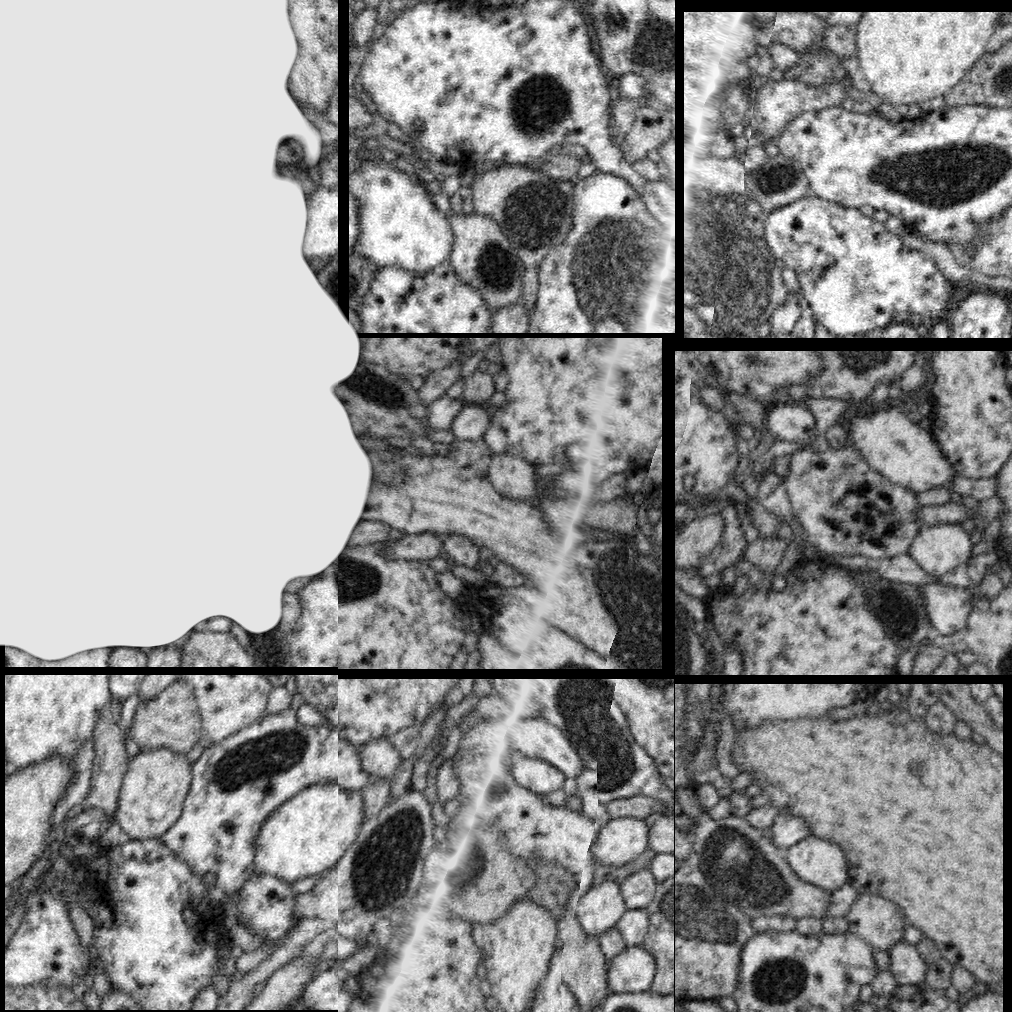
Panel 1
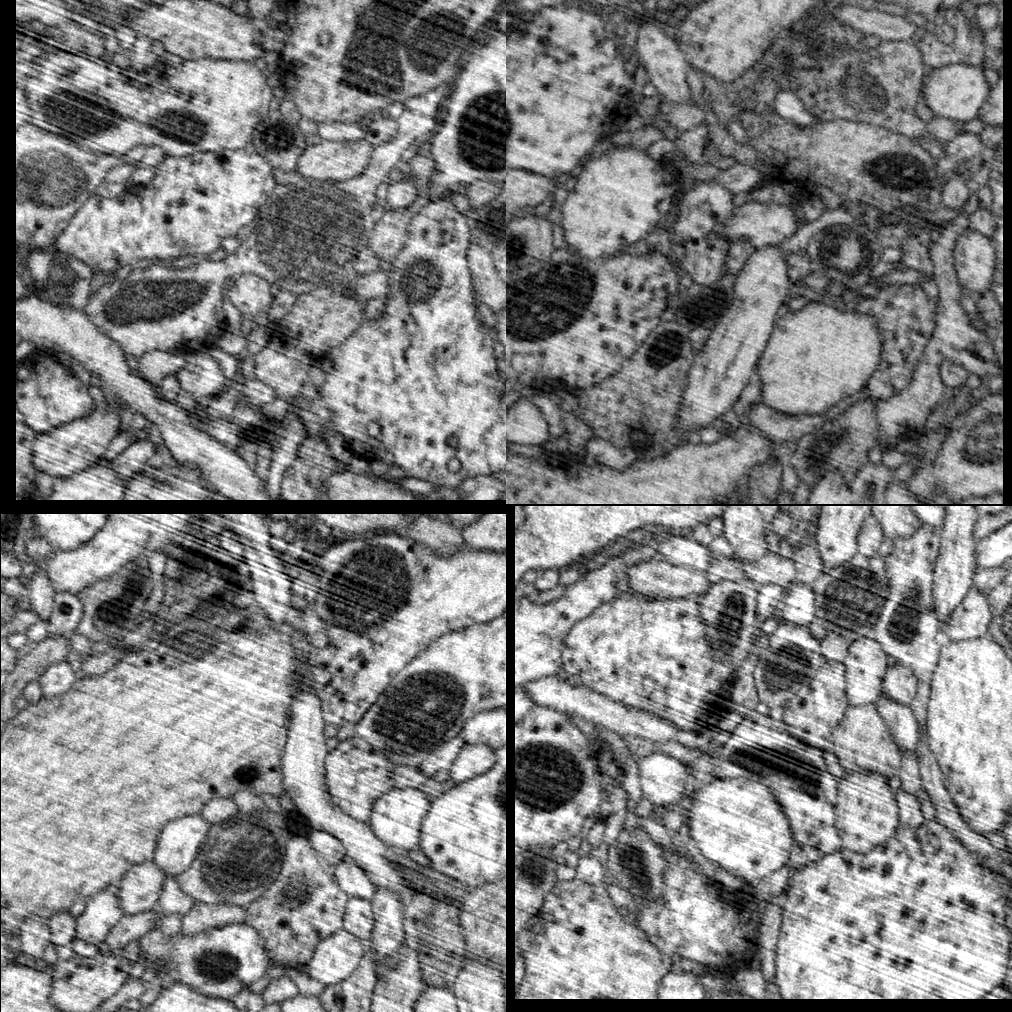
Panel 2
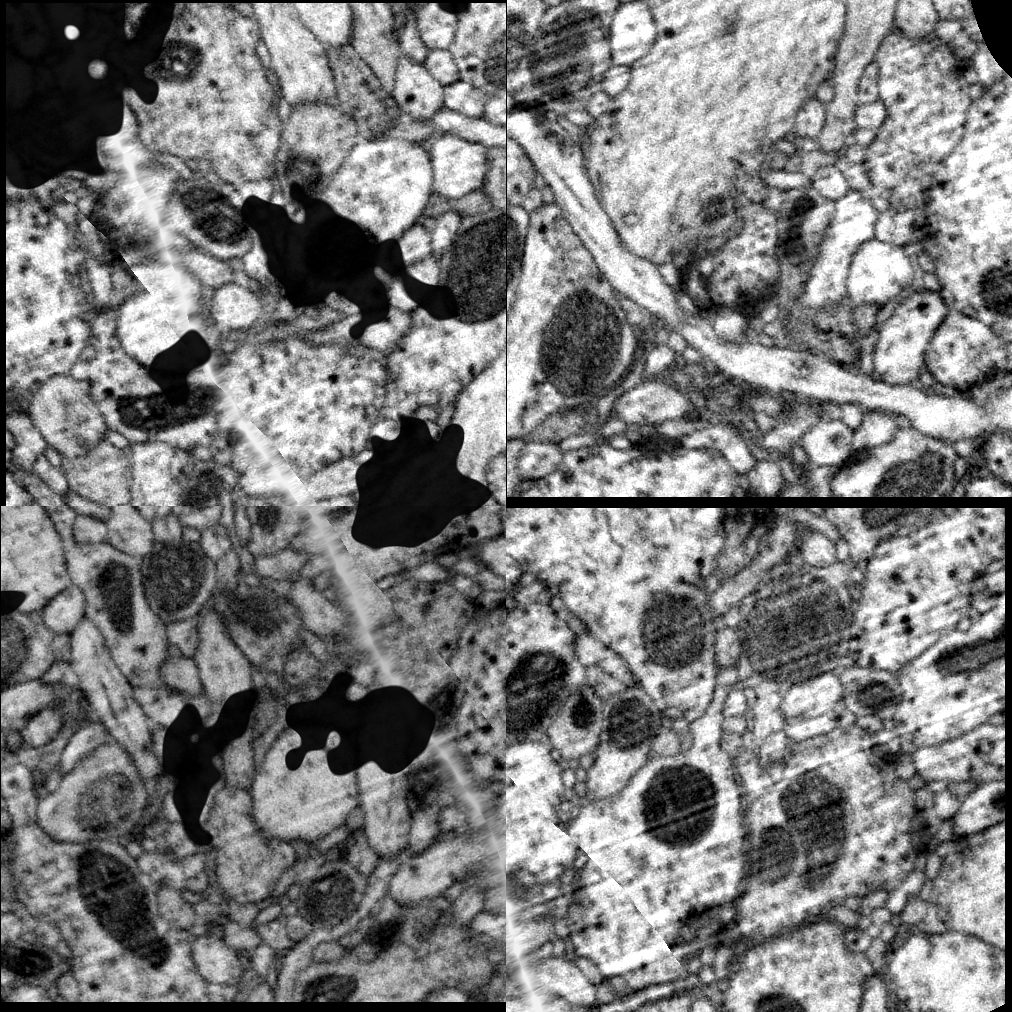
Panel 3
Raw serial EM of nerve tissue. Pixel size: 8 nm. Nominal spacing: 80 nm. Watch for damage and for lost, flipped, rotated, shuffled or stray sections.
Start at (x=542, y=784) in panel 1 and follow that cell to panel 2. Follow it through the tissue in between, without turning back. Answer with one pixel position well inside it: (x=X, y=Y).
(x=474, y=759)

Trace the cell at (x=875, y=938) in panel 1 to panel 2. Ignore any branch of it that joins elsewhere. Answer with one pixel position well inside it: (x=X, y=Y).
(x=140, y=889)

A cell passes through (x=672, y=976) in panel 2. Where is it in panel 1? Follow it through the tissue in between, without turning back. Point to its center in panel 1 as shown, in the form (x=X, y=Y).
(x=328, y=992)

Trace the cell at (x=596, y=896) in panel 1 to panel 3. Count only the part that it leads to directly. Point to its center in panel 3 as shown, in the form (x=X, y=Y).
(x=416, y=91)

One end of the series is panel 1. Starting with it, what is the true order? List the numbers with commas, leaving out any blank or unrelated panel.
1, 3, 2

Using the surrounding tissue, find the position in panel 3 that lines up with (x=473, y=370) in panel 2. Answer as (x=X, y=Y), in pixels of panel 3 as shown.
(x=587, y=581)

